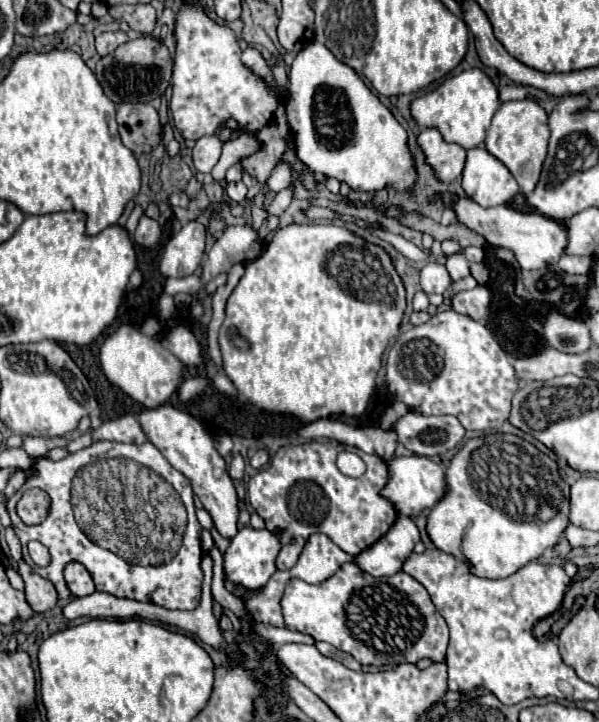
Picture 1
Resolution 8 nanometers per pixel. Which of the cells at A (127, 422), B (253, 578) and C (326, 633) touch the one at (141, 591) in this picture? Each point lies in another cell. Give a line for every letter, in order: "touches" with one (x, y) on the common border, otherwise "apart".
A: touches (105, 439)
B: apart
C: apart

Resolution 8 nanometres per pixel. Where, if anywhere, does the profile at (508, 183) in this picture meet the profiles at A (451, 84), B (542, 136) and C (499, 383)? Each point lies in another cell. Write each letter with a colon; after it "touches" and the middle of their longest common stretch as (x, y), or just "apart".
A: touches (474, 147)
B: touches (504, 166)
C: apart

